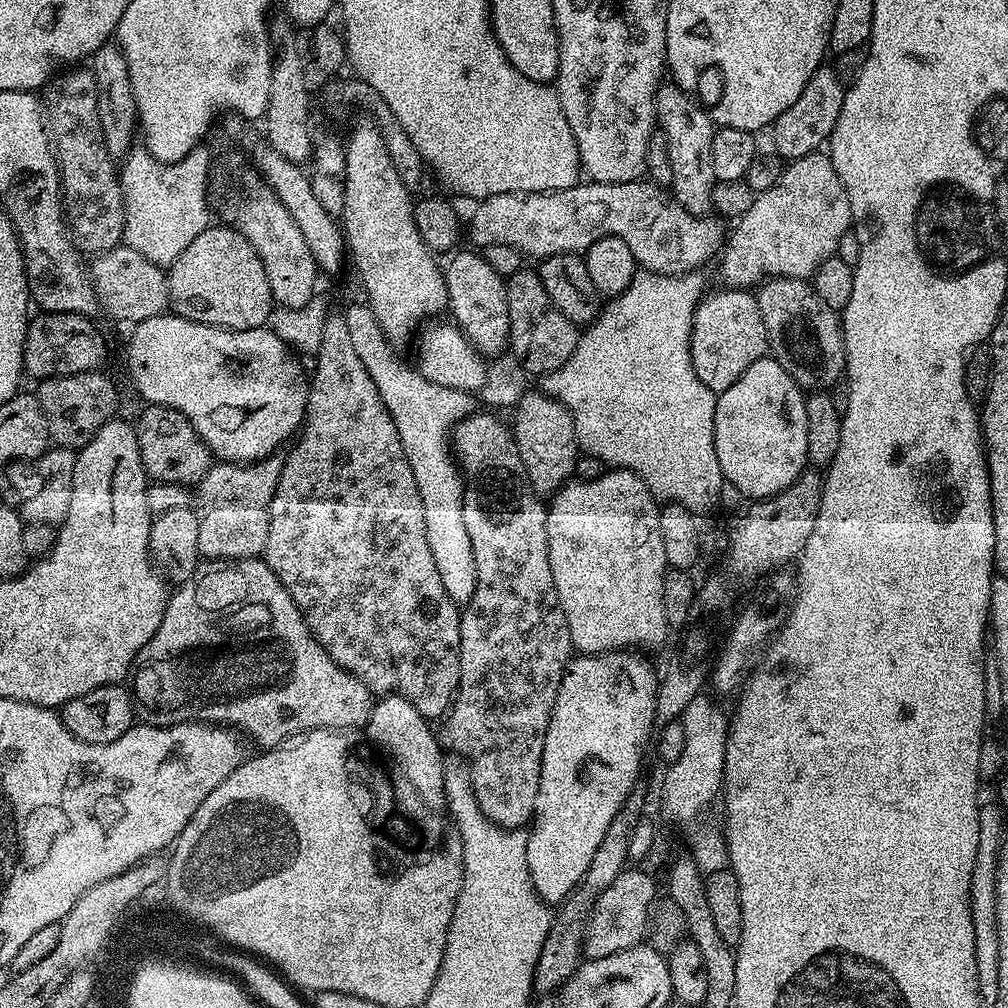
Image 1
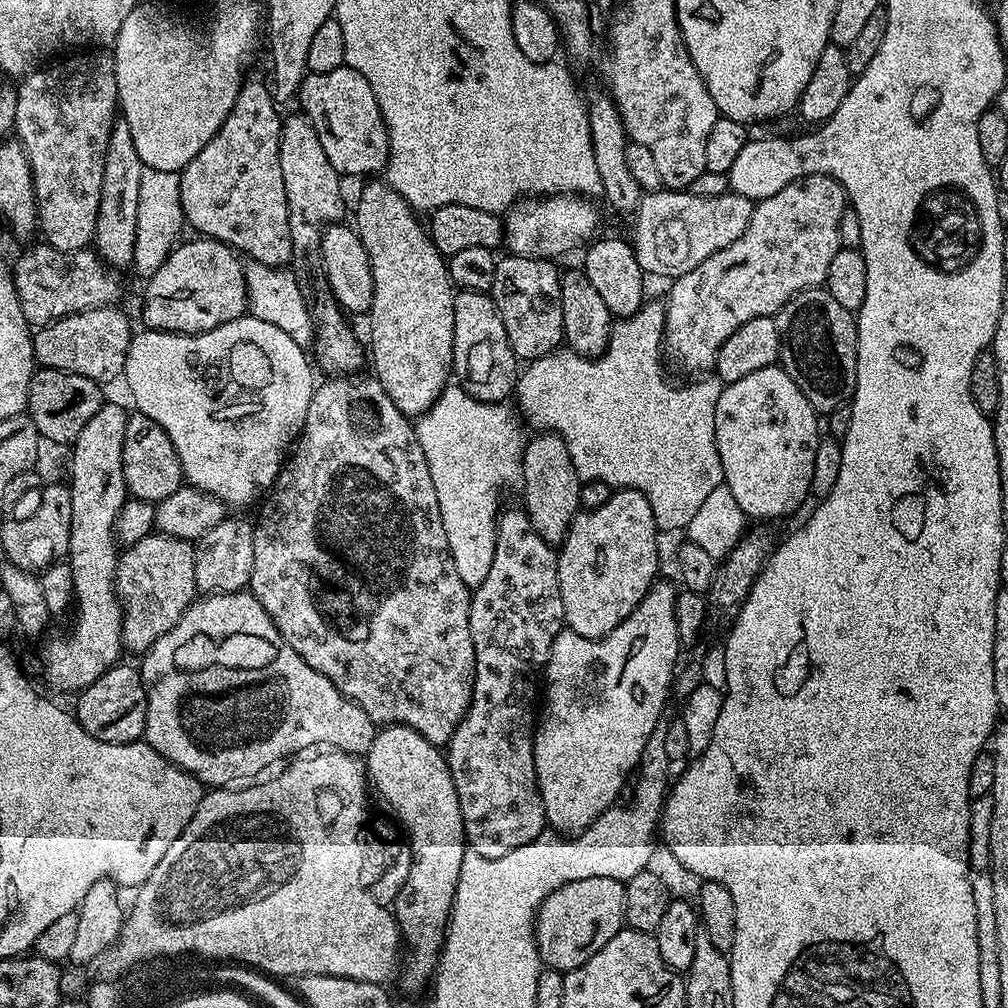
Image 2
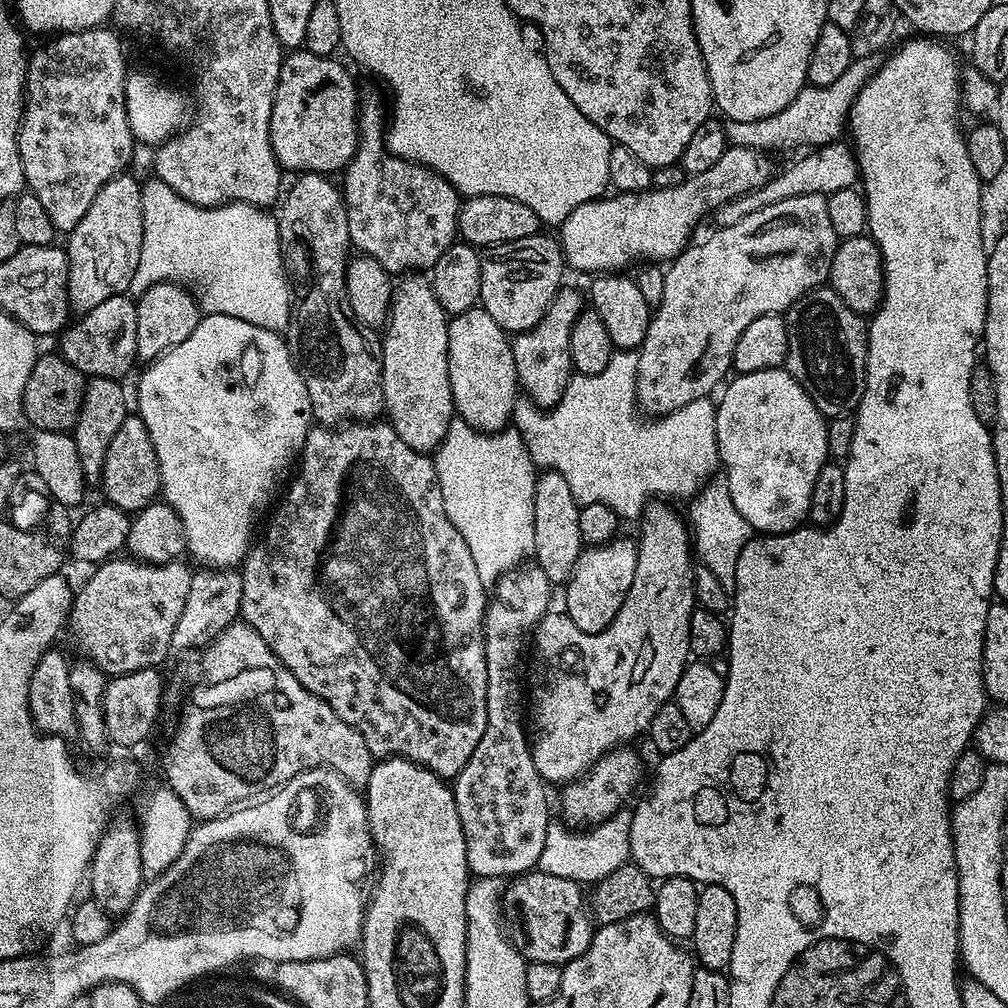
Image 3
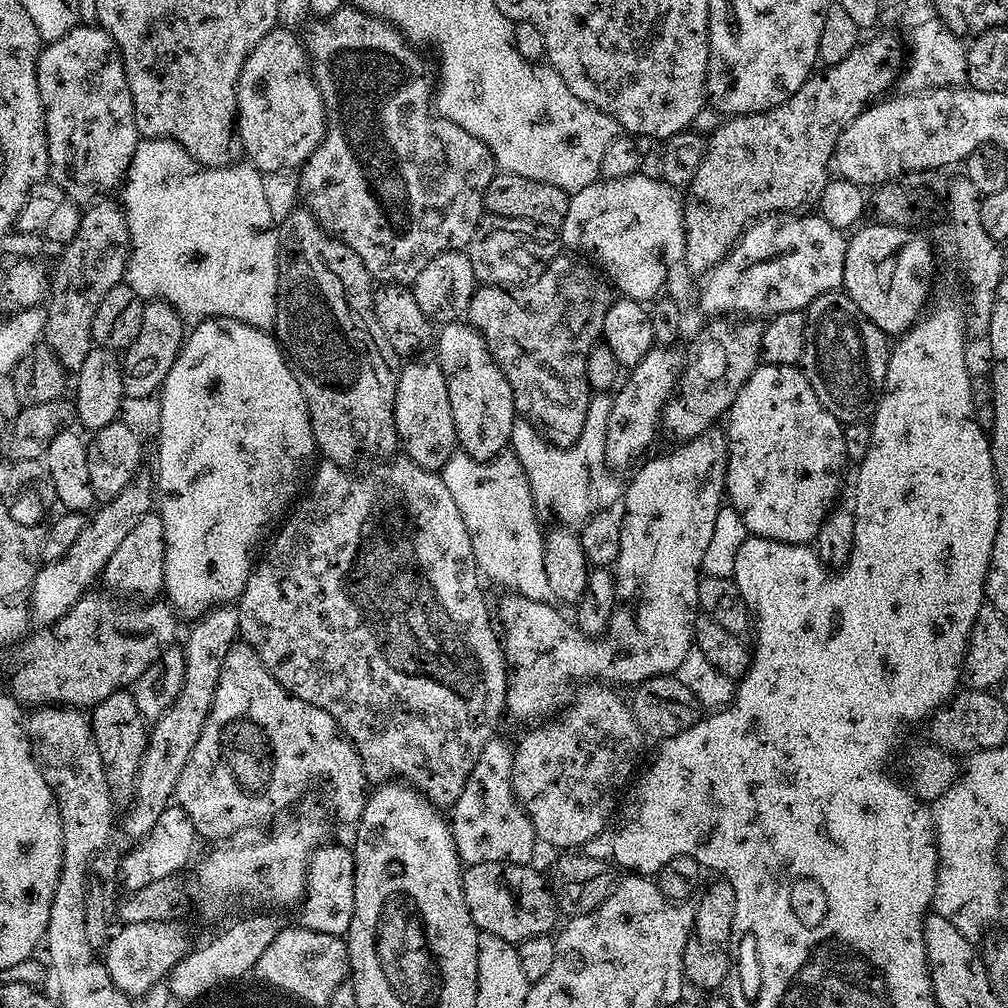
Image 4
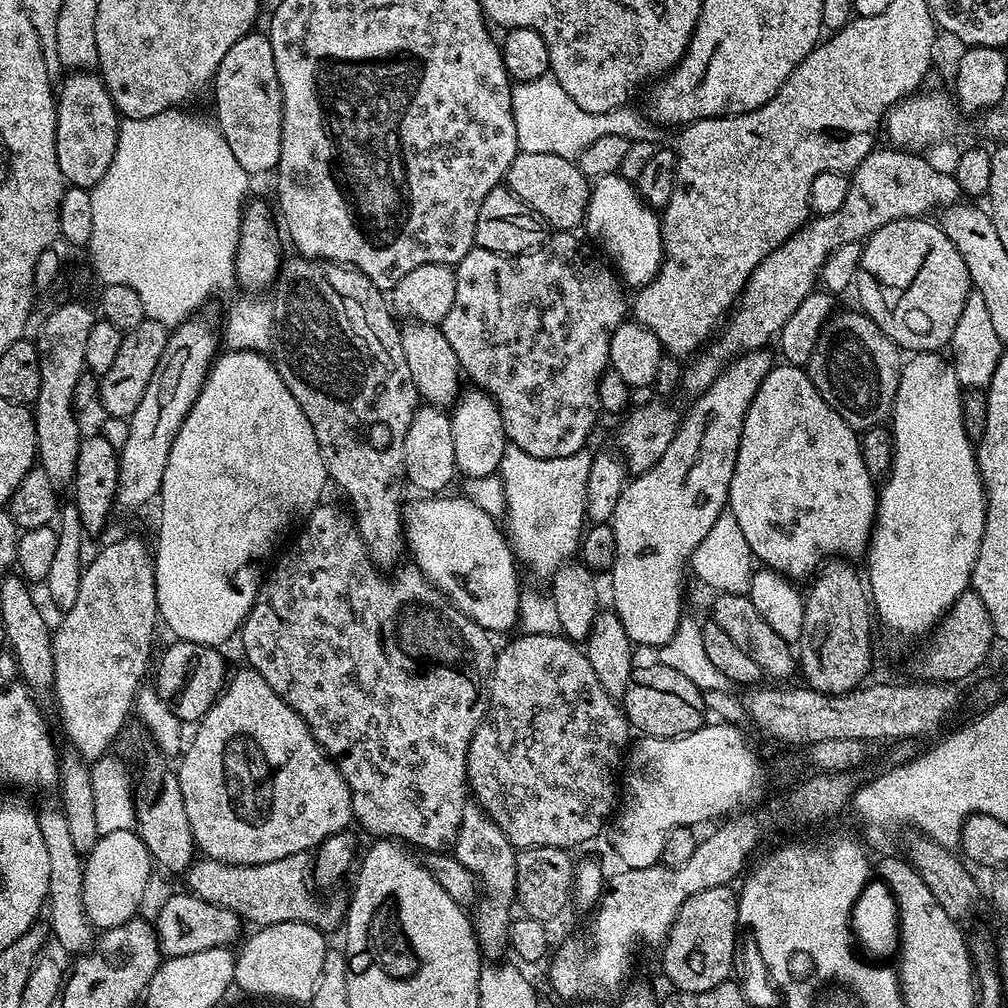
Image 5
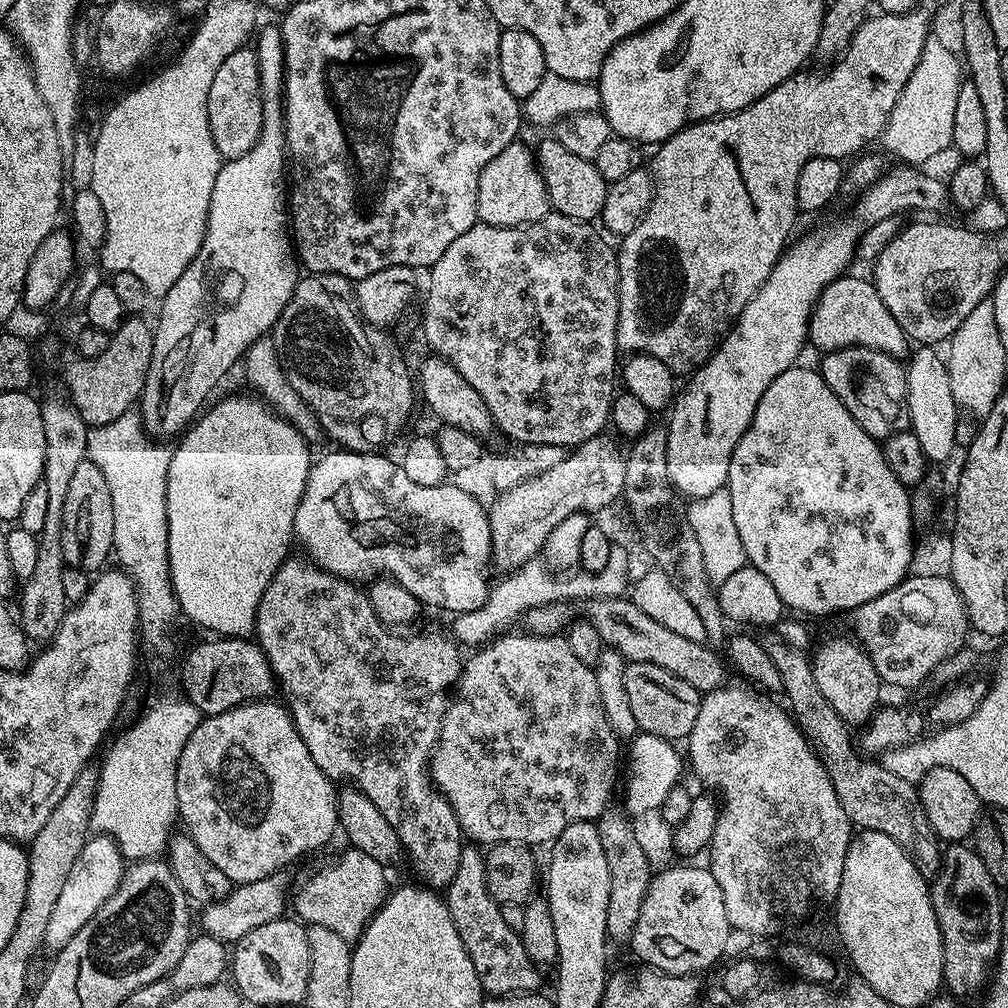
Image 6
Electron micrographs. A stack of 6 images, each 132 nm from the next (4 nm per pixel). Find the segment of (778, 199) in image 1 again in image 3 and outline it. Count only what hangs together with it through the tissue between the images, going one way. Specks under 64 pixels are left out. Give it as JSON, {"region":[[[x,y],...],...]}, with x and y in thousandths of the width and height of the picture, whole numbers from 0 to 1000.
{"region":[[[796,192],[788,196],[780,196],[776,200],[769,200],[767,203],[760,204],[759,207],[740,212],[728,223],[711,225],[711,230],[707,234],[700,235],[695,242],[688,241],[680,246],[674,254],[662,263],[659,271],[660,287],[657,300],[649,307],[647,318],[643,320],[643,326],[641,327],[641,335],[636,339],[633,346],[635,354],[633,355],[633,375],[631,376],[631,399],[636,410],[647,415],[660,413],[669,407],[677,407],[677,403],[685,403],[685,399],[705,394],[707,392],[705,389],[708,388],[707,390],[709,390],[715,384],[719,374],[723,372],[726,365],[728,343],[732,343],[732,335],[736,335],[736,327],[740,327],[740,323],[744,323],[744,319],[748,319],[748,315],[781,311],[789,298],[793,298],[795,294],[799,294],[807,286],[814,285],[821,278],[821,269],[829,251],[831,236],[827,232],[827,224],[823,224],[823,212],[819,209],[820,199],[819,194]]]}

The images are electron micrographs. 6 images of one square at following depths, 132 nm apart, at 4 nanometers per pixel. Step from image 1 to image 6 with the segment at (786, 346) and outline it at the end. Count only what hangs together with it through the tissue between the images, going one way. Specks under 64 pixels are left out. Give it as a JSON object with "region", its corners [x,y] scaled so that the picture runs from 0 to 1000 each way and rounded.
{"region":[[[832,345],[820,350],[812,361],[819,383],[831,391],[831,399],[843,407],[847,419],[871,438],[892,429],[902,428],[901,370],[892,356],[862,345]]]}

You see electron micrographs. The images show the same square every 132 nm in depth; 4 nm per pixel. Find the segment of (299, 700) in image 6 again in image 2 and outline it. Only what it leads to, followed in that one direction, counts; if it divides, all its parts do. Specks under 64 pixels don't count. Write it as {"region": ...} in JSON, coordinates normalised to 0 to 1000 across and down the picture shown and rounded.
{"region":[[[329,371],[313,382],[308,395],[308,407],[304,407],[302,426],[298,428],[288,451],[261,497],[258,517],[253,517],[252,530],[252,565],[248,586],[256,597],[268,609],[272,621],[280,633],[304,657],[312,661],[343,692],[347,692],[369,713],[374,720],[401,718],[407,724],[415,724],[423,736],[434,740],[442,740],[450,724],[458,716],[468,694],[468,678],[472,654],[470,637],[466,633],[466,601],[468,587],[454,573],[450,565],[450,554],[442,538],[442,526],[438,526],[438,510],[435,506],[435,490],[431,486],[431,474],[427,474],[427,462],[423,450],[413,434],[410,418],[401,413],[391,399],[379,387],[372,372]]]}

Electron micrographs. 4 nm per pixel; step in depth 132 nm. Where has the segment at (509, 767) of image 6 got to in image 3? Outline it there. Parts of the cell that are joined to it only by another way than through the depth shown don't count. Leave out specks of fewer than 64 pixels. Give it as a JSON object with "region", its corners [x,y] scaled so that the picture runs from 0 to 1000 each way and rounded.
{"region":[[[627,740],[606,742],[599,750],[592,752],[590,758],[580,769],[565,774],[555,783],[556,806],[559,816],[568,823],[582,823],[588,817],[606,813],[610,806],[616,805],[623,789],[631,782],[635,774],[635,750]]]}

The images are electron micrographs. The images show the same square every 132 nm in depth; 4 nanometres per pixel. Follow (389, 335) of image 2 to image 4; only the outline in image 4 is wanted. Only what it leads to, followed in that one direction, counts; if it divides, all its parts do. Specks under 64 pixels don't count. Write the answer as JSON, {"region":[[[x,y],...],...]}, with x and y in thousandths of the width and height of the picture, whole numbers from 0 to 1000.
{"region":[[[410,356],[396,366],[397,374],[391,395],[391,419],[393,420],[393,435],[400,451],[415,462],[428,468],[437,468],[441,458],[453,447],[452,428],[450,427],[450,411],[446,407],[446,391],[442,387],[442,375],[436,360],[432,356]]]}

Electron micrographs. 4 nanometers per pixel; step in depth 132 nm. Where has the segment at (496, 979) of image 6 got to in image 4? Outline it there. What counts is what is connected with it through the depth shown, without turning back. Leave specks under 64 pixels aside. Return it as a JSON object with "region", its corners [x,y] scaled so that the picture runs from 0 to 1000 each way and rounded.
{"region":[[[496,733],[482,736],[474,756],[470,756],[470,764],[466,764],[466,772],[462,772],[462,780],[458,780],[458,788],[454,788],[454,796],[446,803],[450,839],[461,858],[474,855],[527,858],[528,848],[534,842],[530,819],[508,782],[509,739]]]}

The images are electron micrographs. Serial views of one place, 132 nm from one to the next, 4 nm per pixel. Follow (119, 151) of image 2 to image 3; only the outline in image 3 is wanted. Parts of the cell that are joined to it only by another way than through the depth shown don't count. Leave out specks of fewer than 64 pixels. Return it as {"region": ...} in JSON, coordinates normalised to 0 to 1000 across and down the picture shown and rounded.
{"region":[[[127,174],[109,177],[97,188],[97,196],[89,200],[89,208],[81,212],[77,224],[66,231],[67,304],[76,314],[93,308],[105,296],[124,293],[133,268],[137,268],[137,252],[141,252],[141,183]]]}

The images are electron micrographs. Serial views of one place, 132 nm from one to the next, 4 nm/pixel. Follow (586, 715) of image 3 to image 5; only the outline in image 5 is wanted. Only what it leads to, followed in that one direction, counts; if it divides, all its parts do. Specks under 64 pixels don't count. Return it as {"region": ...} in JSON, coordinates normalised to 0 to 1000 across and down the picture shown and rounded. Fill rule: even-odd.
{"region":[[[762,347],[740,349],[726,358],[713,375],[700,388],[689,394],[687,407],[680,410],[676,425],[671,429],[665,446],[645,466],[624,475],[617,486],[617,494],[609,502],[605,517],[611,539],[611,557],[606,566],[615,570],[615,600],[613,606],[621,629],[632,640],[663,639],[677,617],[679,607],[679,563],[684,563],[687,551],[704,522],[720,507],[724,474],[732,454],[732,442],[748,391],[766,368],[768,358]],[[429,490],[424,494],[413,494],[409,501],[402,503],[399,508],[399,527],[403,537],[404,547],[409,548],[412,563],[416,563],[418,569],[426,575],[433,584],[443,591],[448,596],[448,600],[458,609],[465,611],[470,617],[474,617],[474,621],[478,621],[485,629],[493,629],[492,627],[504,627],[509,622],[513,622],[516,613],[516,593],[518,590],[518,582],[516,583],[516,575],[512,572],[512,563],[514,564],[514,556],[510,551],[510,545],[501,529],[494,521],[493,513],[482,510],[480,506],[473,503],[471,499],[462,495],[459,491],[444,492],[448,490]]]}

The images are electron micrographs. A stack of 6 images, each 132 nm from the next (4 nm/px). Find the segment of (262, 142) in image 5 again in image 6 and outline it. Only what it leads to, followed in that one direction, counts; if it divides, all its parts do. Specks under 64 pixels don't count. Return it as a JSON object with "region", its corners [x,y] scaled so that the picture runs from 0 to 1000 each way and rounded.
{"region":[[[243,46],[224,58],[212,74],[204,102],[208,136],[223,160],[240,157],[253,145],[260,129],[260,93],[253,47]]]}

